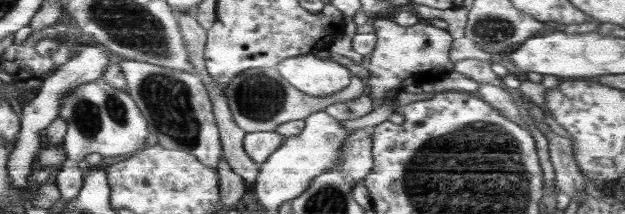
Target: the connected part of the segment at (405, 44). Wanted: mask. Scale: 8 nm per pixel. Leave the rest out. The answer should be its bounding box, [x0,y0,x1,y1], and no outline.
[365,17,454,109]

